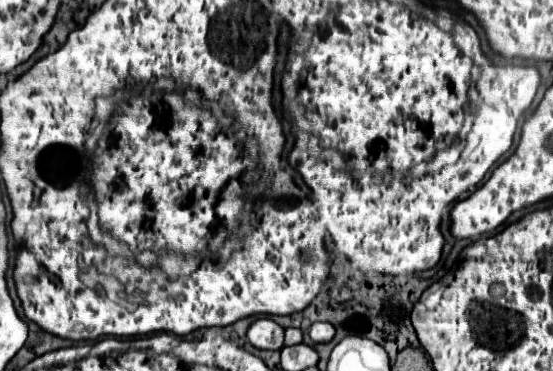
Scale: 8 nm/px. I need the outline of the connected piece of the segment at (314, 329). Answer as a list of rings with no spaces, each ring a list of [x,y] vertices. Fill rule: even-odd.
[[[318,322],[318,324],[312,324],[310,326],[310,338],[314,342],[330,342],[334,338],[336,330],[332,324],[326,324],[326,322]]]

